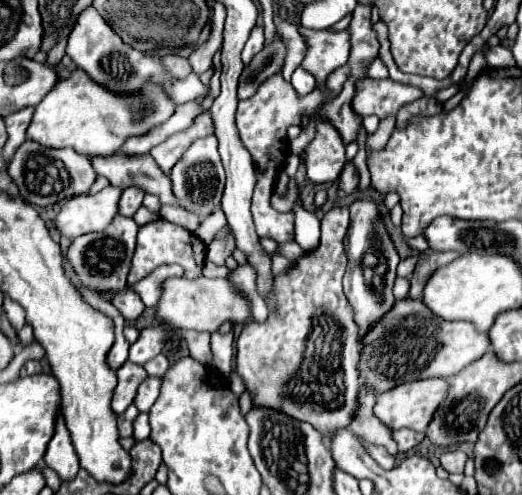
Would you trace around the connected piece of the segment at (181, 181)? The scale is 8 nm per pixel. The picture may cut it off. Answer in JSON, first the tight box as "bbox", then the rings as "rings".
{"bbox":[169,136,225,220],"rings":[[[207,136],[207,138],[195,140],[187,148],[187,152],[177,160],[177,164],[171,168],[169,178],[171,178],[173,194],[177,198],[179,208],[185,208],[185,210],[197,214],[199,220],[203,220],[213,210],[217,210],[221,206],[221,196],[223,196],[223,188],[225,188],[225,170],[223,170],[219,152],[217,152],[217,138]]]}

